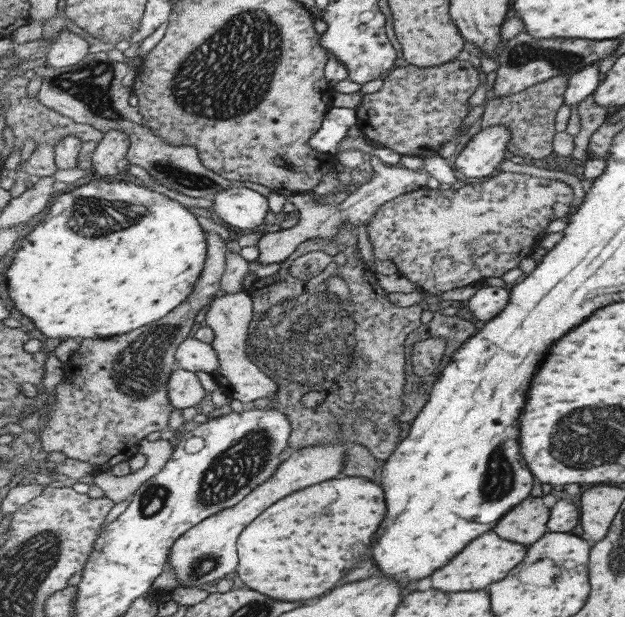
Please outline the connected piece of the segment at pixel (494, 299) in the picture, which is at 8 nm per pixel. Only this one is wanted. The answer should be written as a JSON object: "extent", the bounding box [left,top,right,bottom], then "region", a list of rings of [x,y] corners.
{"extent":[470,285,512,323],"region":[[[485,285],[470,300],[472,314],[486,323],[508,309],[512,292],[504,287]]]}

